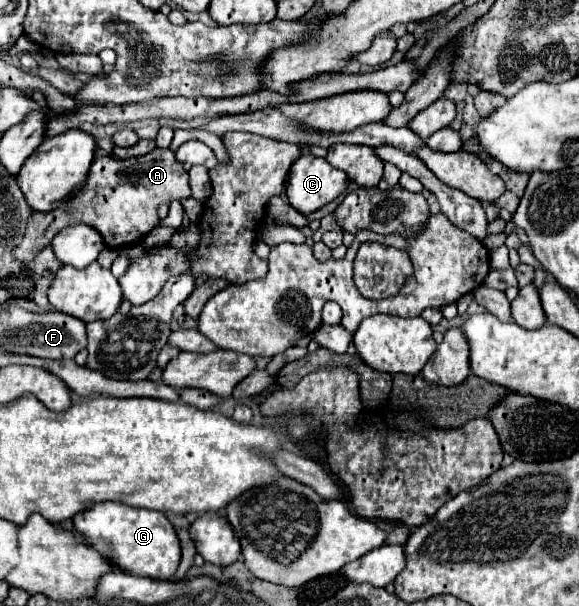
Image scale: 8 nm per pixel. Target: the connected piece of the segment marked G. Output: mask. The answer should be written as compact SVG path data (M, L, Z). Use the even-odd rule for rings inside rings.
M101 502L73 516L75 530L81 532L95 550L99 550L117 568L147 578L171 580L181 558L179 538L163 512L131 508L117 502Z

